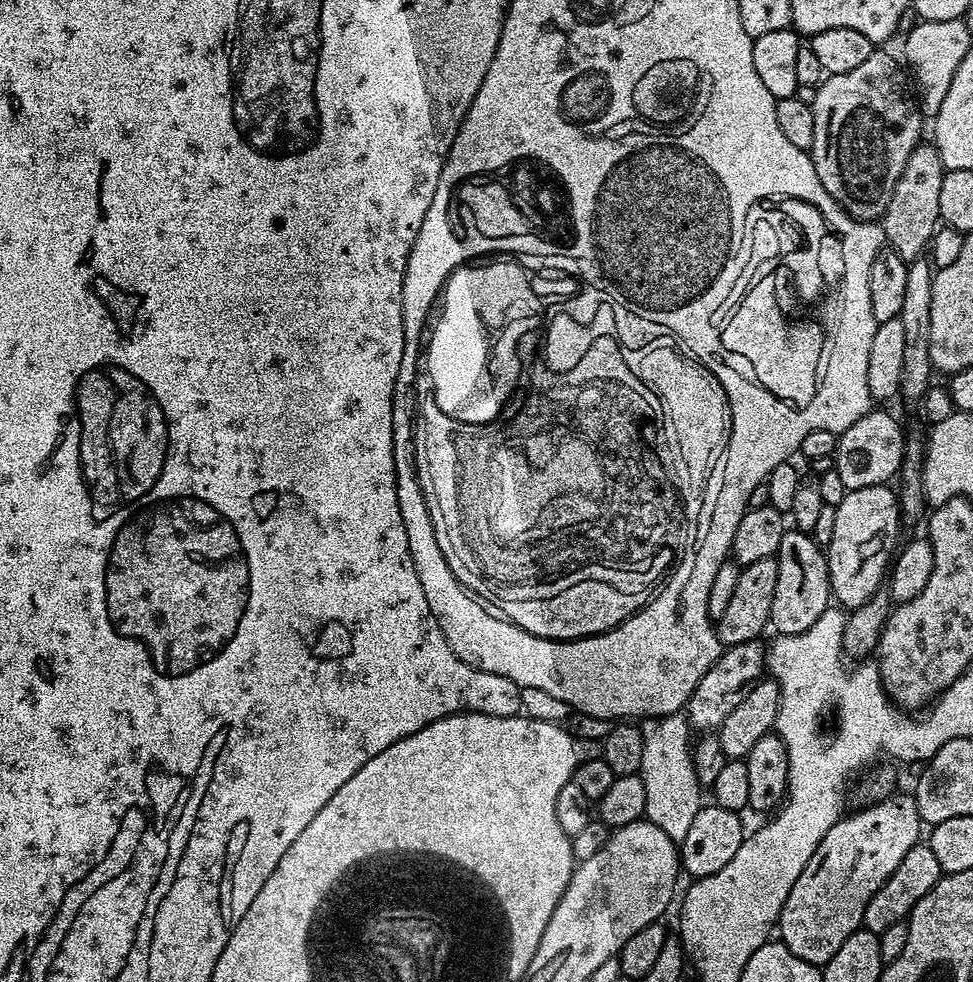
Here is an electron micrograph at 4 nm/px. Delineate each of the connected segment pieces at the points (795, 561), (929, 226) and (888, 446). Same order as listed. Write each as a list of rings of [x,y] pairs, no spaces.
[[[785,531],[775,555],[778,562],[778,583],[774,589],[774,603],[770,606],[770,624],[782,636],[808,632],[833,599],[828,577],[828,557],[809,533]]]
[[[932,142],[917,144],[906,160],[906,170],[902,170],[902,178],[898,178],[890,206],[886,206],[882,217],[887,247],[893,248],[903,260],[911,262],[921,259],[932,243],[932,236],[941,223],[938,197],[945,171],[940,155],[936,152],[936,145]]]
[[[869,410],[865,416],[858,418],[854,426],[839,433],[835,457],[835,472],[842,478],[845,490],[853,492],[866,486],[888,484],[899,473],[904,463],[904,441],[906,432],[900,429],[900,424],[888,412]]]

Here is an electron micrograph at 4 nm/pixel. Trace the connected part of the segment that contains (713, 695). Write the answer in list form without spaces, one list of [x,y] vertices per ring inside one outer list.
[[[760,640],[742,642],[733,648],[725,647],[723,651],[721,651],[720,657],[714,662],[714,666],[710,666],[710,670],[706,670],[706,674],[704,674],[698,682],[694,694],[688,699],[686,719],[689,725],[691,725],[695,731],[697,728],[697,733],[700,734],[715,733],[726,722],[726,718],[733,712],[734,706],[741,704],[742,698],[746,698],[748,691],[756,685],[757,680],[765,675],[765,672],[766,648]]]

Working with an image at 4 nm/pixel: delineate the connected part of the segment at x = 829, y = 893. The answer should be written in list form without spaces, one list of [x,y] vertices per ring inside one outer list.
[[[893,794],[885,796],[883,800],[877,800],[864,806],[861,812],[845,815],[822,838],[818,850],[814,850],[814,858],[806,862],[806,870],[798,874],[798,882],[790,890],[786,902],[780,911],[778,921],[779,939],[790,950],[790,954],[798,954],[806,962],[823,966],[828,963],[834,954],[838,954],[838,946],[850,938],[850,934],[861,931],[866,914],[866,906],[874,894],[898,870],[898,862],[910,854],[915,844],[921,843],[922,821],[918,814],[918,802],[915,795]]]

